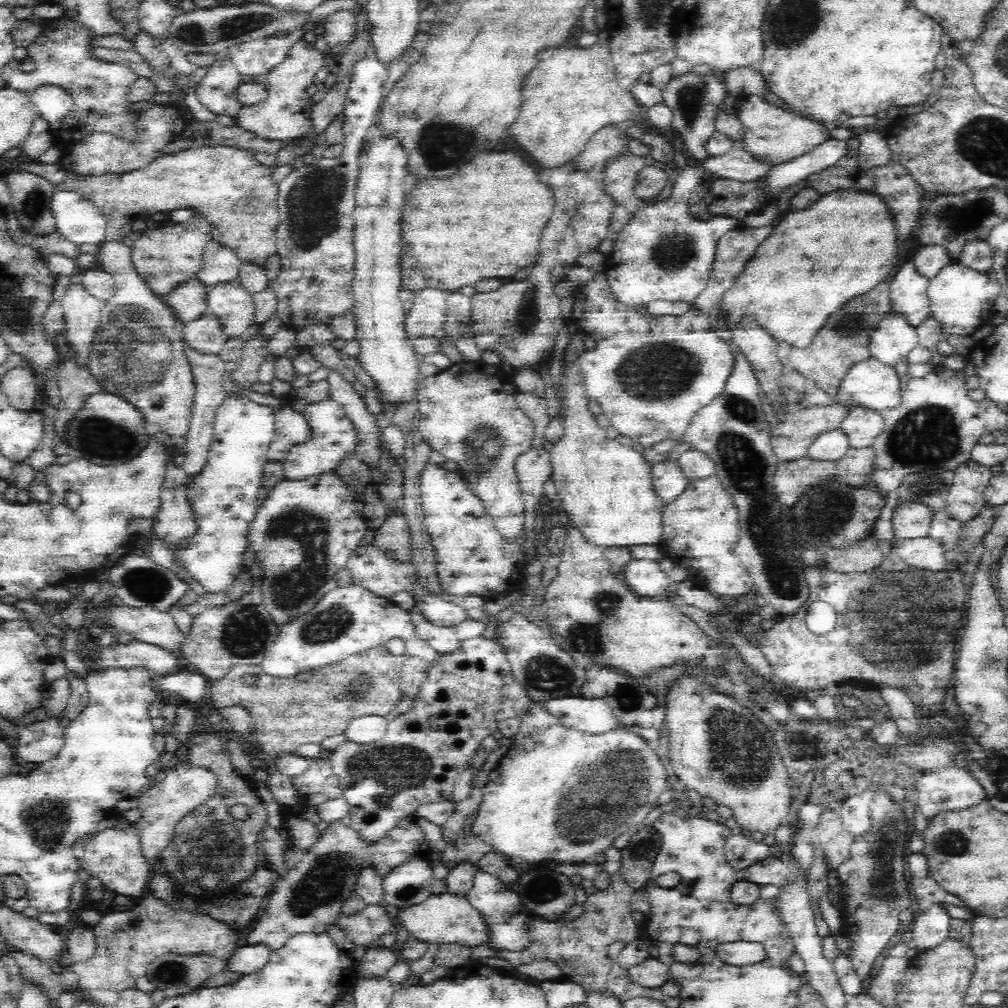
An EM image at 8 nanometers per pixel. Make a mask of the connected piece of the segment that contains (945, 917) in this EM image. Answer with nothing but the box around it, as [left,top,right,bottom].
[911,905,950,953]

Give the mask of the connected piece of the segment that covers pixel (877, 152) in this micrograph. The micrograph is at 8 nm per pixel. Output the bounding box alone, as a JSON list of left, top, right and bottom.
[857,128,891,171]

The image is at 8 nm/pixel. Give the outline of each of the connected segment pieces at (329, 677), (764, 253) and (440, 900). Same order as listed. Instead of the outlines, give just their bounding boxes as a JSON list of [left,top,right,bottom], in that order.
[[209,648,410,754],[720,189,901,348],[397,890,490,948]]

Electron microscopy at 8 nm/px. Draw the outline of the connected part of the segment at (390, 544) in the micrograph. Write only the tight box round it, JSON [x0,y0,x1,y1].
[372,511,412,563]

